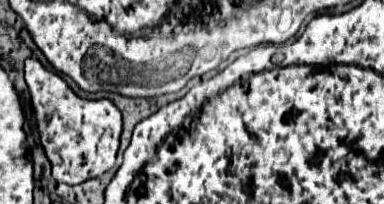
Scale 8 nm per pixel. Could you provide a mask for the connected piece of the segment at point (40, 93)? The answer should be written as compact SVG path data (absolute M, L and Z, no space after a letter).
M26 59L24 73L40 143L52 163L52 177L66 185L80 185L108 171L116 161L122 131L122 115L114 103L108 99L80 99L60 75L44 69L38 59Z

